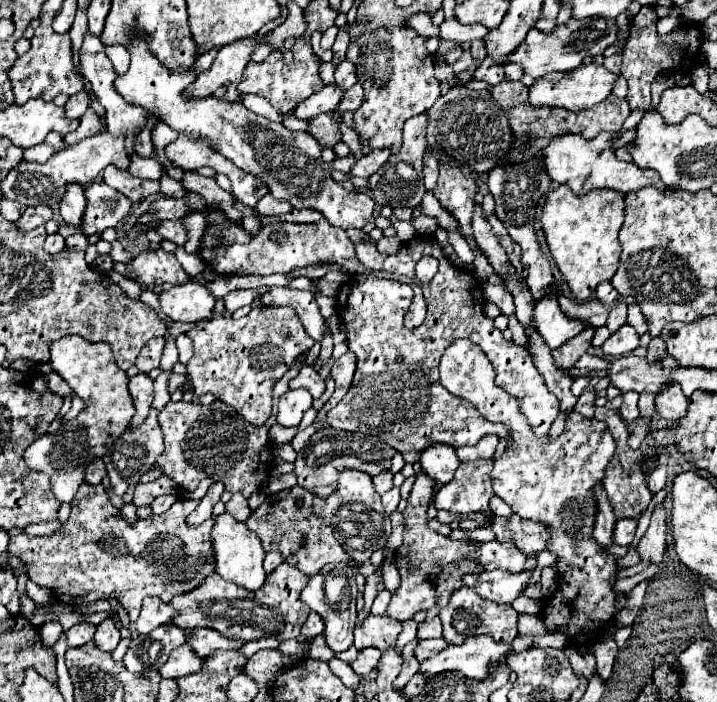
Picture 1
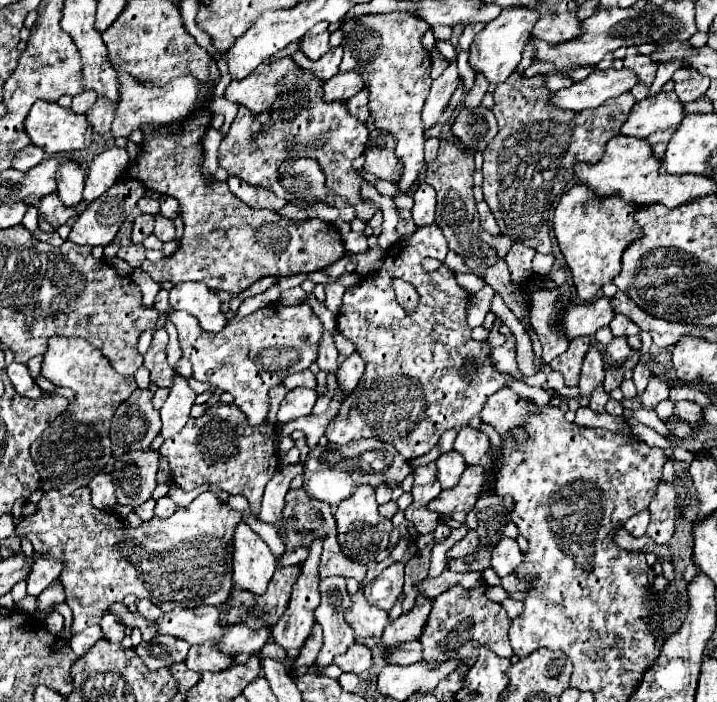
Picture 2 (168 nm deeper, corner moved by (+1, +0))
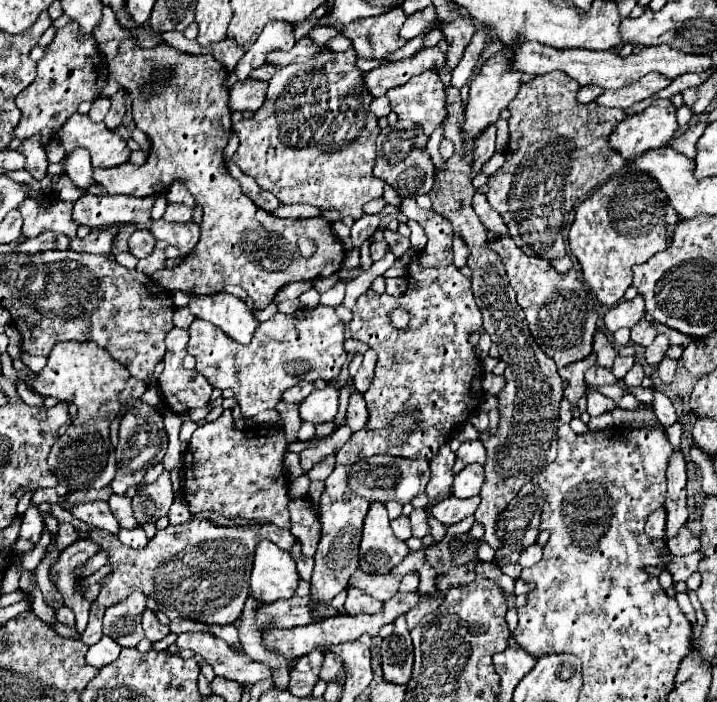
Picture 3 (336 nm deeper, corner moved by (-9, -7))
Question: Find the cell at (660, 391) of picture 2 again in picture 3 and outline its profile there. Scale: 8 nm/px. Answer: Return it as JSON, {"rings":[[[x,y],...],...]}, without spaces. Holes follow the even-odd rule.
{"rings":[[[664,357],[662,363],[658,365],[658,377],[660,377],[660,381],[664,385],[668,385],[672,381],[674,371],[676,371],[676,365],[678,365],[678,361],[676,359],[668,359],[668,357]]]}

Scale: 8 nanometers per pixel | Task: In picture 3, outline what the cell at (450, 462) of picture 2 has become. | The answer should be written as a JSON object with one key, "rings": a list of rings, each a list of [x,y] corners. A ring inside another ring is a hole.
{"rings":[[[470,465],[464,467],[454,479],[454,495],[460,499],[468,499],[480,493],[484,483],[484,467],[482,465]]]}

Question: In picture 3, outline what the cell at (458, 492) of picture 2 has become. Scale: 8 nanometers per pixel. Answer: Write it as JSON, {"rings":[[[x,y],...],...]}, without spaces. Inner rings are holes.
{"rings":[[[450,495],[444,501],[430,507],[430,515],[444,525],[454,525],[454,523],[460,523],[464,517],[474,515],[474,511],[478,509],[478,503],[480,503],[478,495],[470,499],[458,499]]]}

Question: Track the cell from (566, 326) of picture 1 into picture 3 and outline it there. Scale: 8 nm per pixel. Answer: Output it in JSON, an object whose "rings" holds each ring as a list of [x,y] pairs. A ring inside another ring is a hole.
{"rings":[[[634,297],[632,301],[620,301],[620,305],[612,307],[606,317],[604,317],[604,329],[608,333],[614,333],[622,327],[634,327],[642,317],[646,315],[644,311],[644,301],[638,297]]]}

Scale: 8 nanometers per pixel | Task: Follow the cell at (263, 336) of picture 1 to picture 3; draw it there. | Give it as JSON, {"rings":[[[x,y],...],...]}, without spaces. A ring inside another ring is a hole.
{"rings":[[[324,305],[306,311],[306,315],[276,313],[272,319],[260,323],[250,345],[236,343],[220,327],[202,319],[196,319],[188,331],[188,353],[196,359],[196,371],[200,371],[212,387],[230,387],[246,419],[260,411],[274,409],[280,395],[300,381],[332,381],[340,375],[348,357],[344,349],[346,325],[334,307]]]}

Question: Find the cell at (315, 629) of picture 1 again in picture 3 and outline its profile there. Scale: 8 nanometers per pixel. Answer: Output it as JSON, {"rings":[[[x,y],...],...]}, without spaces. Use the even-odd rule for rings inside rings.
{"rings":[[[324,651],[324,665],[320,671],[320,679],[324,681],[338,681],[344,683],[344,663],[342,659],[338,659],[338,655],[334,655],[332,651]]]}

